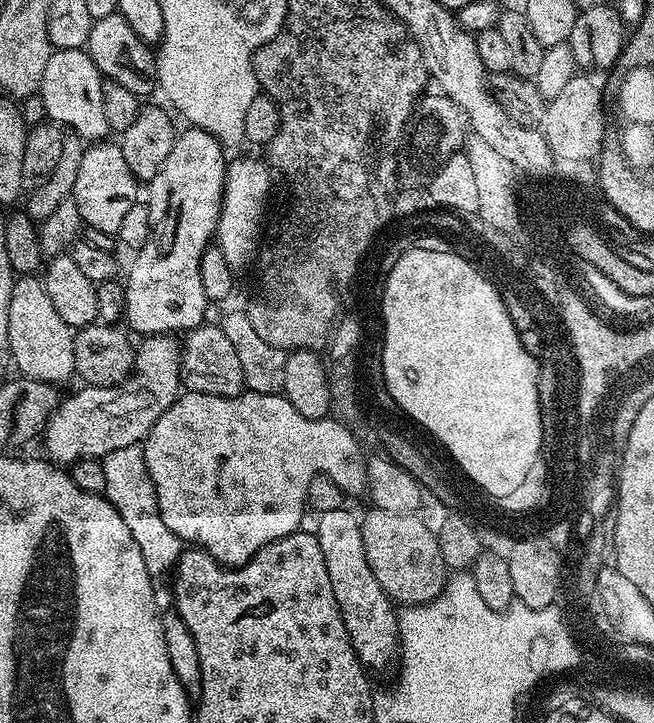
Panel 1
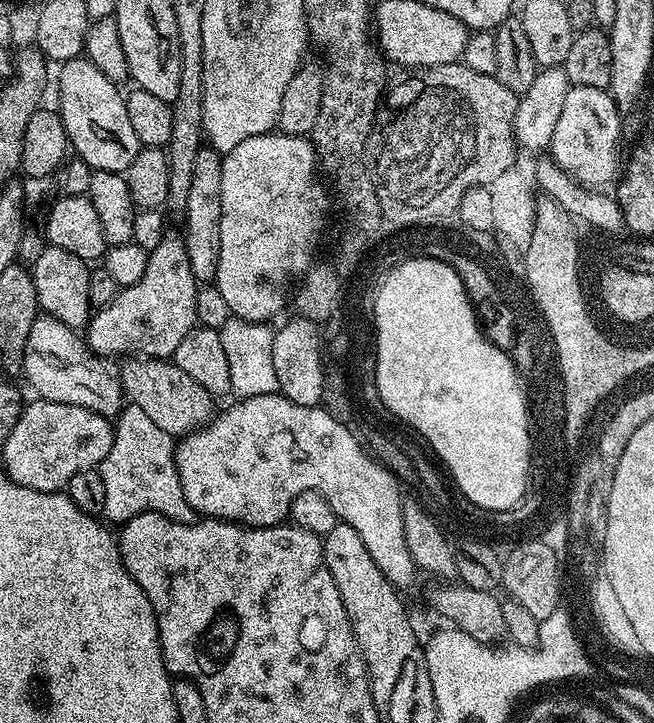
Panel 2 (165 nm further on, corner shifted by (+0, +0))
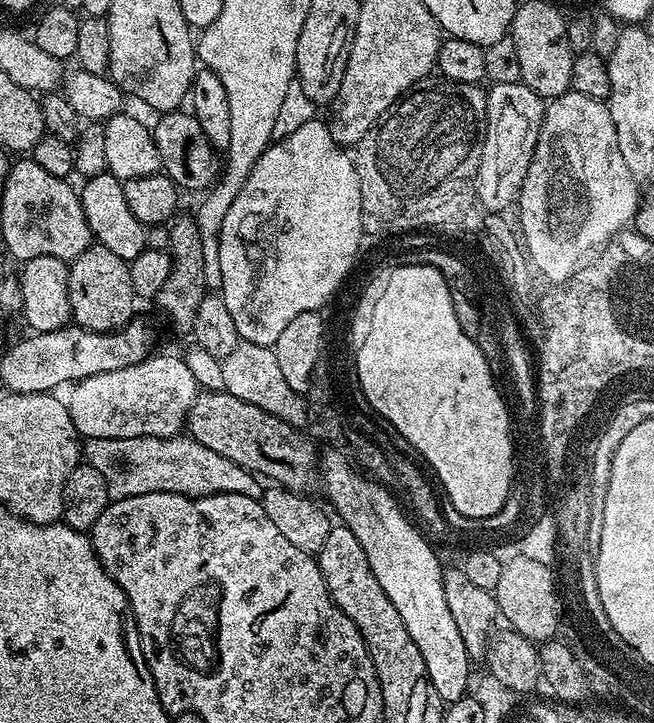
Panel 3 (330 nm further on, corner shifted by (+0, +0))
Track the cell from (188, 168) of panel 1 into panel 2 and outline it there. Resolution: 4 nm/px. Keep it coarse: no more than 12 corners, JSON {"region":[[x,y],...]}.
{"region":[[179,235],[97,307],[101,358],[172,358],[196,320],[198,281]]}

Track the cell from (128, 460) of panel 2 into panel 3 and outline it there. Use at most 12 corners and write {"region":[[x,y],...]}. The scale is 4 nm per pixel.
{"region":[[187,434],[85,437],[112,500],[263,497],[255,472]]}

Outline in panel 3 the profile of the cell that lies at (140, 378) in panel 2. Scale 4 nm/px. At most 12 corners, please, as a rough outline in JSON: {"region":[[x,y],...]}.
{"region":[[227,391],[186,432],[273,485],[317,483],[313,437]]}

